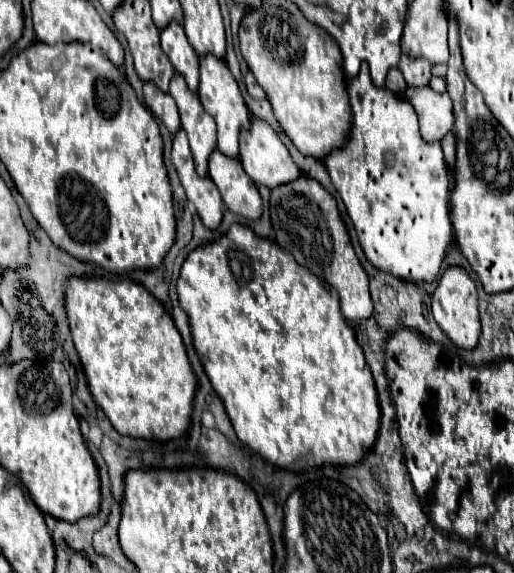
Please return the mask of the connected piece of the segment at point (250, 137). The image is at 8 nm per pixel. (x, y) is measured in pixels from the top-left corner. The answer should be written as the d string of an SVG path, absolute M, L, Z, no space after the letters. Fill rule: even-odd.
M253 118L251 128L241 132L241 144L239 144L239 148L241 148L239 160L241 160L243 168L245 168L245 172L249 174L249 178L257 186L267 186L269 190L273 190L275 186L291 184L293 180L297 180L297 176L301 176L301 170L297 168L297 164L293 164L293 158L289 156L289 150L279 140L279 136L275 134L275 130L267 122L263 122L259 118Z

